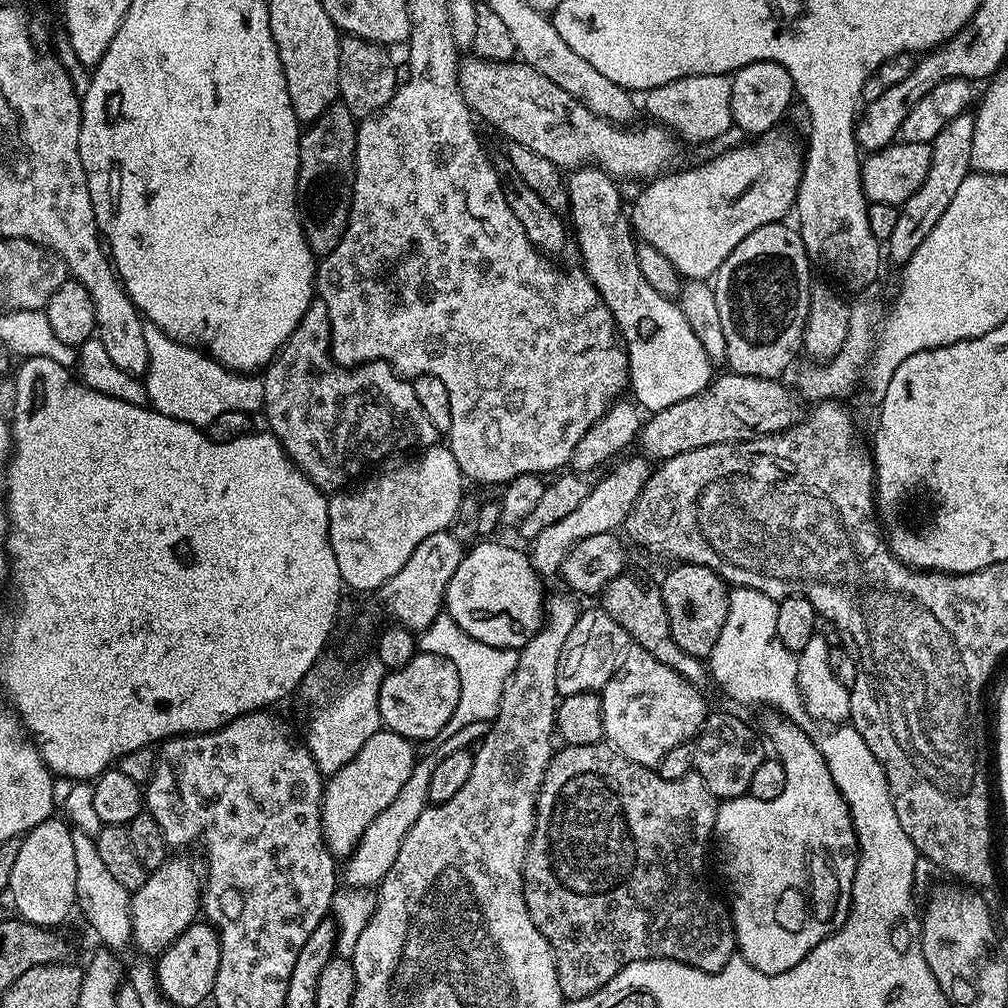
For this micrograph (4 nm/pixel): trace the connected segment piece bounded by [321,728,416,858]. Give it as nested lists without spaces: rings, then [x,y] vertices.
[[[381,728],[363,743],[362,749],[356,752],[350,762],[340,767],[338,771],[331,773],[321,797],[321,820],[323,822],[324,843],[331,850],[333,856],[337,858],[350,856],[360,841],[360,836],[370,826],[374,818],[392,804],[392,800],[397,798],[402,786],[406,784],[413,772],[416,761],[414,748],[415,745],[404,736]]]

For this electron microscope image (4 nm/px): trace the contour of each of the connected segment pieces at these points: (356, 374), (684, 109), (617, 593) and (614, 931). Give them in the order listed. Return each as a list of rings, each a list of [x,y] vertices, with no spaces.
[[[319,298],[313,299],[306,314],[302,314],[302,322],[294,326],[294,334],[286,338],[275,358],[263,369],[262,379],[262,416],[268,419],[267,431],[278,438],[288,457],[325,494],[335,494],[351,485],[351,480],[367,464],[372,464],[391,452],[404,454],[409,450],[431,448],[437,443],[438,433],[434,422],[426,418],[426,410],[422,410],[422,405],[414,394],[411,379],[395,372],[384,360],[369,360],[367,364],[358,364],[355,368],[341,368],[333,360],[330,314],[326,310],[326,302]]]
[[[702,74],[678,78],[657,88],[650,88],[642,96],[642,108],[655,123],[670,129],[677,137],[688,140],[716,140],[727,128],[733,127],[730,94],[732,76]]]
[[[631,574],[614,578],[604,588],[602,607],[606,614],[610,614],[610,618],[614,618],[614,622],[618,622],[618,626],[622,626],[622,630],[626,630],[628,639],[633,645],[654,654],[654,658],[662,662],[662,666],[670,666],[670,670],[682,674],[682,678],[686,678],[695,688],[703,689],[704,683],[709,683],[710,672],[705,661],[699,656],[686,654],[678,646],[678,642],[674,642],[670,634],[666,606],[662,602],[660,585],[655,579],[643,580],[642,577]]]
[[[604,742],[590,746],[570,744],[561,749],[548,763],[544,781],[540,784],[540,794],[536,797],[536,828],[528,843],[523,874],[528,913],[534,926],[538,926],[552,948],[558,970],[558,986],[562,986],[565,1001],[592,996],[599,988],[606,986],[606,982],[610,982],[614,974],[639,960],[673,960],[703,972],[720,972],[726,962],[737,955],[738,949],[729,905],[712,893],[712,888],[708,885],[708,872],[704,869],[708,864],[708,844],[710,848],[716,830],[718,798],[696,772],[691,771],[682,778],[667,780],[660,776],[659,771],[631,764],[623,754]]]

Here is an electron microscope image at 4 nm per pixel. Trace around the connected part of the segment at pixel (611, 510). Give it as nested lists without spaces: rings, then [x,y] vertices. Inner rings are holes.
[[[644,458],[639,459],[621,459],[608,470],[610,472],[605,471],[603,473],[605,476],[592,484],[590,494],[586,494],[586,499],[571,514],[566,514],[562,522],[554,522],[554,526],[546,526],[546,530],[542,530],[542,534],[538,534],[535,540],[531,541],[530,559],[534,570],[540,573],[541,577],[548,578],[552,575],[555,577],[564,561],[564,555],[578,542],[582,542],[582,538],[590,538],[594,534],[616,532],[619,524],[621,527],[627,521],[634,502],[638,494],[642,494],[650,475],[649,461]]]

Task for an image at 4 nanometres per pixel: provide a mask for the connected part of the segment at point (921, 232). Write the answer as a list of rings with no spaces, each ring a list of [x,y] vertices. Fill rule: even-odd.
[[[972,114],[954,118],[946,126],[942,126],[940,132],[936,133],[936,137],[931,142],[930,174],[926,174],[926,182],[922,182],[922,186],[918,186],[918,190],[914,190],[914,194],[910,194],[907,202],[899,205],[900,217],[894,226],[894,234],[890,234],[890,238],[886,242],[887,259],[889,256],[897,266],[907,264],[914,254],[914,250],[918,250],[918,246],[922,246],[922,242],[926,242],[926,234],[930,234],[930,230],[934,230],[934,226],[938,226],[938,218],[942,218],[942,214],[946,210],[946,206],[950,206],[950,201],[953,200],[958,186],[962,186],[962,182],[968,177],[972,168],[972,143],[975,133],[976,118]]]

